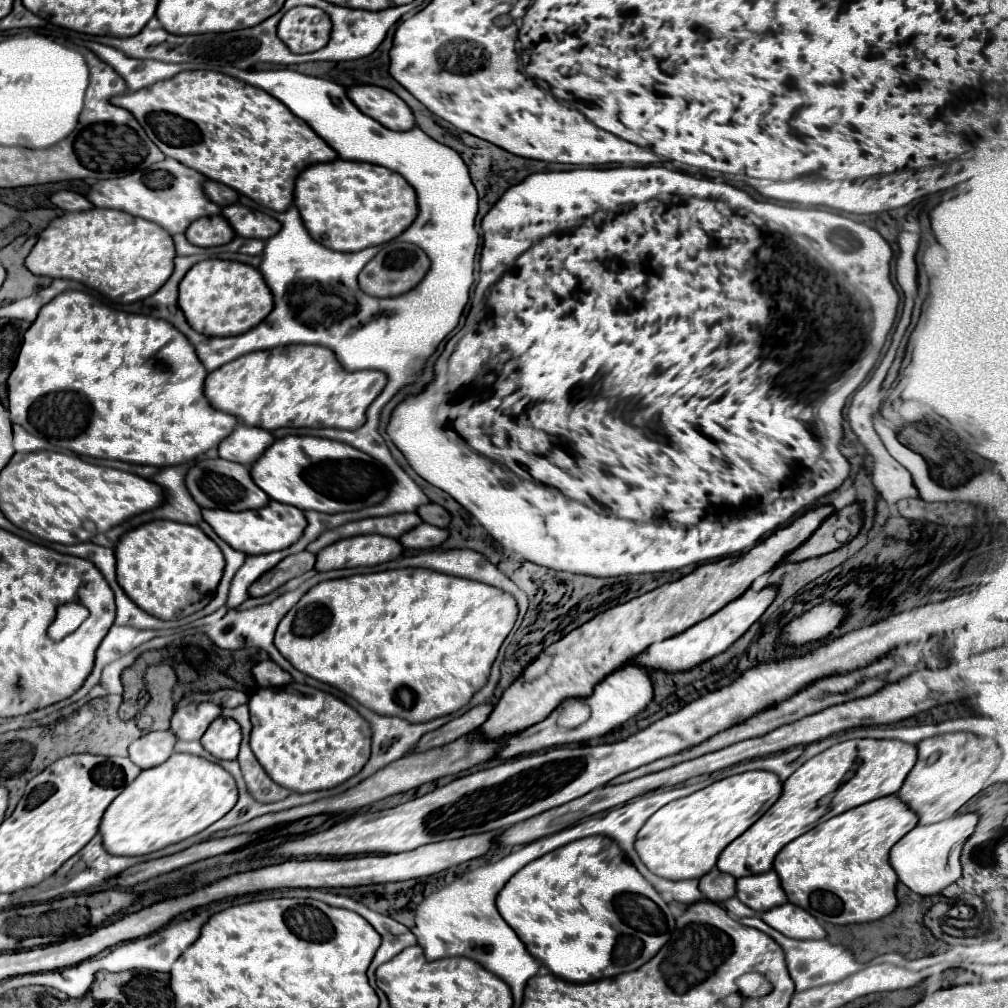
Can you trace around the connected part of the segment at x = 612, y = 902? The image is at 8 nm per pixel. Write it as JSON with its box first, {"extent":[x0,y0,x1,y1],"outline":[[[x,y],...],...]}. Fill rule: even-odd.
{"extent":[496,837,674,983],"outline":[[[584,837],[560,847],[522,867],[498,893],[496,907],[504,921],[516,931],[532,957],[540,959],[554,975],[588,983],[634,971],[648,963],[670,939],[674,917],[658,891],[636,871],[622,849],[608,837]],[[618,961],[626,965],[616,967]]]}

